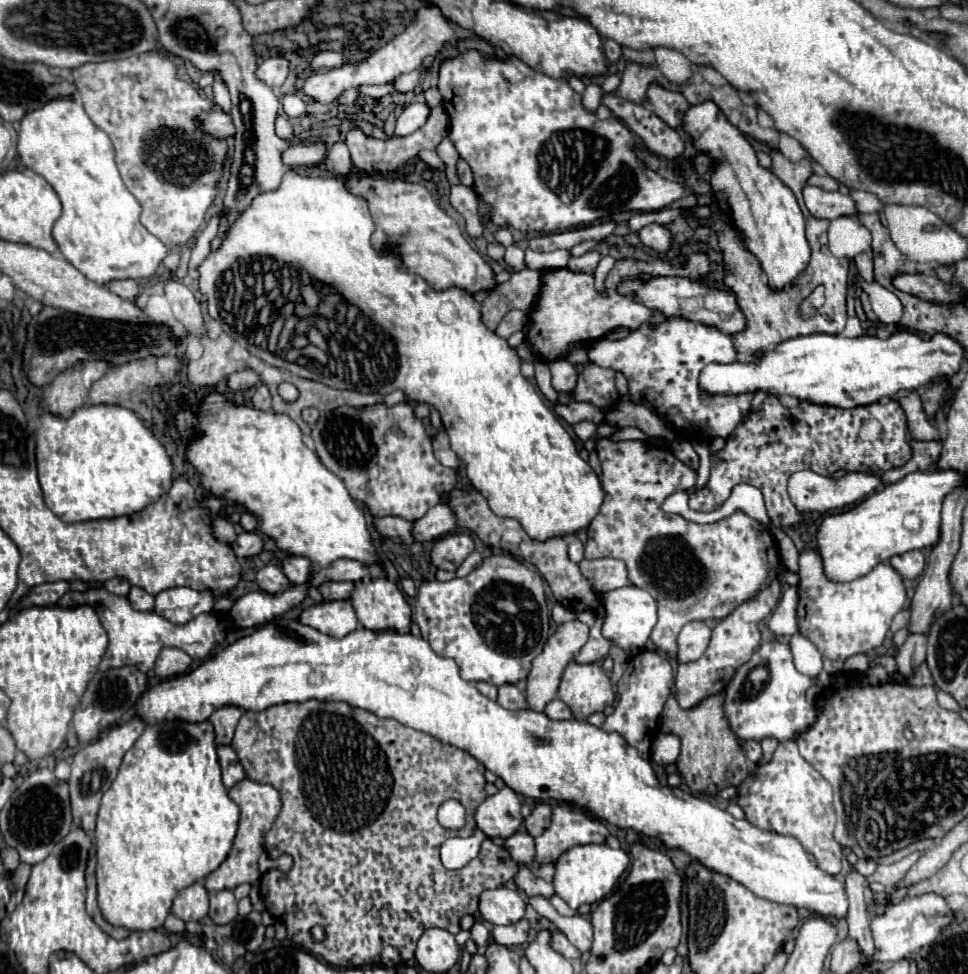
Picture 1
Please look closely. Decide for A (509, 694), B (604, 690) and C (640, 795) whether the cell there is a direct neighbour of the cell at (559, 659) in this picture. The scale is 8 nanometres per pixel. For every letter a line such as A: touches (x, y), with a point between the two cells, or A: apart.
A: touches (525, 698)
B: touches (561, 677)
C: touches (535, 710)

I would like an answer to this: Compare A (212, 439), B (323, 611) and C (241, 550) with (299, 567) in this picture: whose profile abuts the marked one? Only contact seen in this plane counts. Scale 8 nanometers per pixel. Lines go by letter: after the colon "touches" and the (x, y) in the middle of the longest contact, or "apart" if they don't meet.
A: touches (303, 556)
B: apart
C: apart

